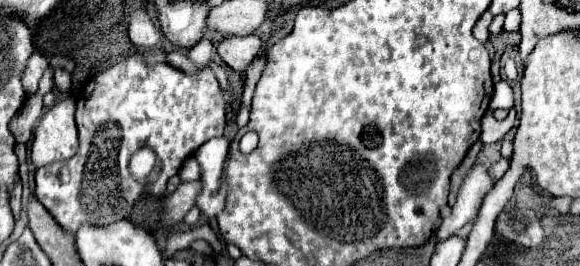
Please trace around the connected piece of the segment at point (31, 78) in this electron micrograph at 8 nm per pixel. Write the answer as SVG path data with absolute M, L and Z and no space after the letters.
M34 53L34 55L30 57L30 61L28 61L28 67L26 67L24 75L22 75L24 91L26 91L28 95L34 95L34 93L38 91L38 81L40 81L42 73L46 71L46 67L48 67L48 59L46 59L44 55L40 55L40 53Z

